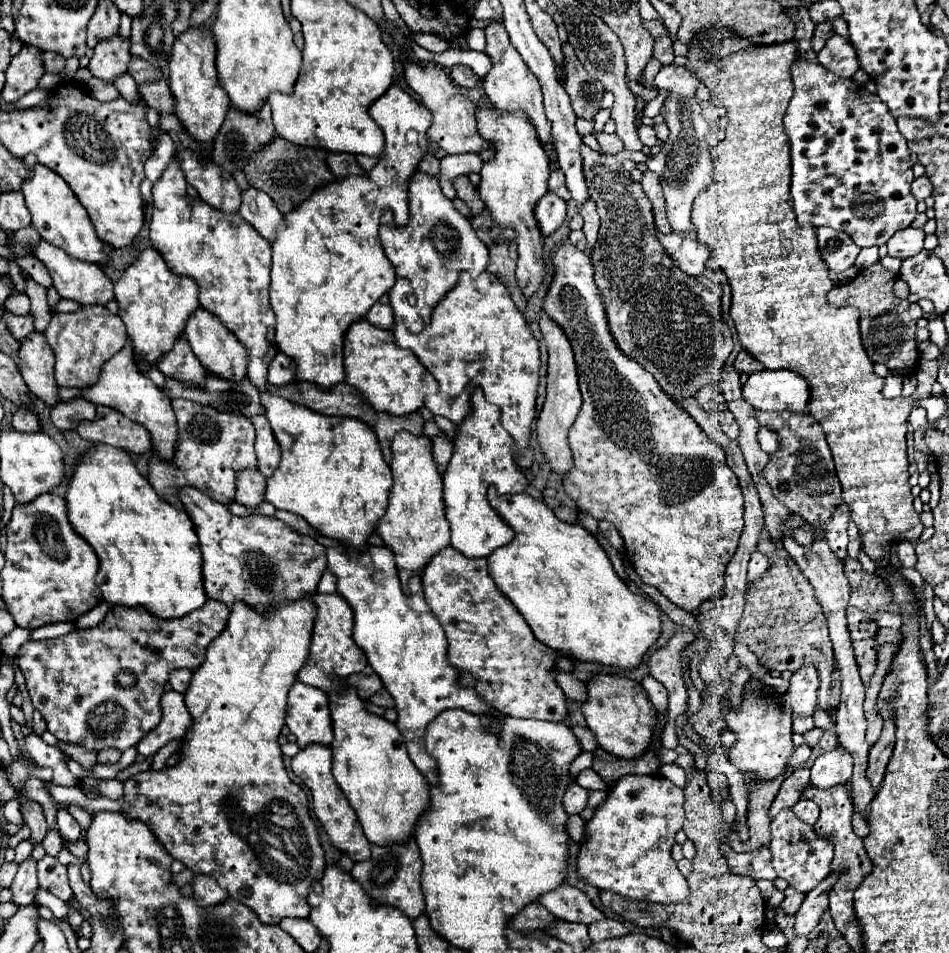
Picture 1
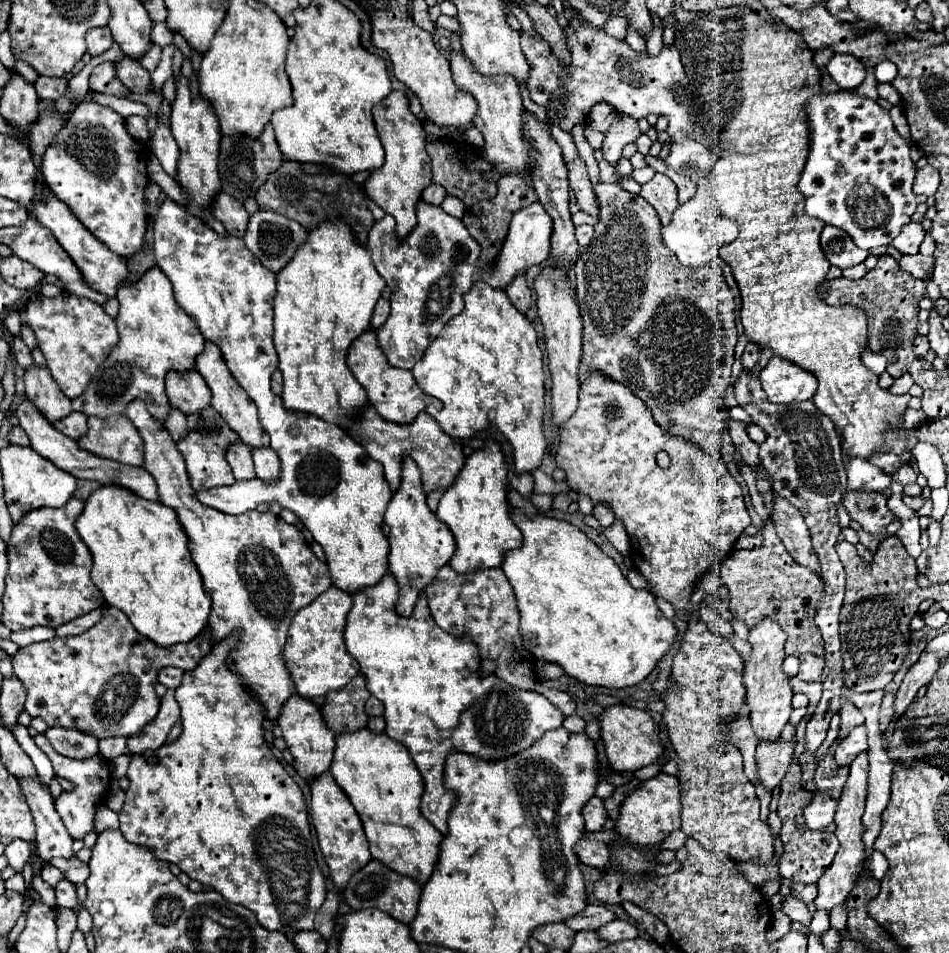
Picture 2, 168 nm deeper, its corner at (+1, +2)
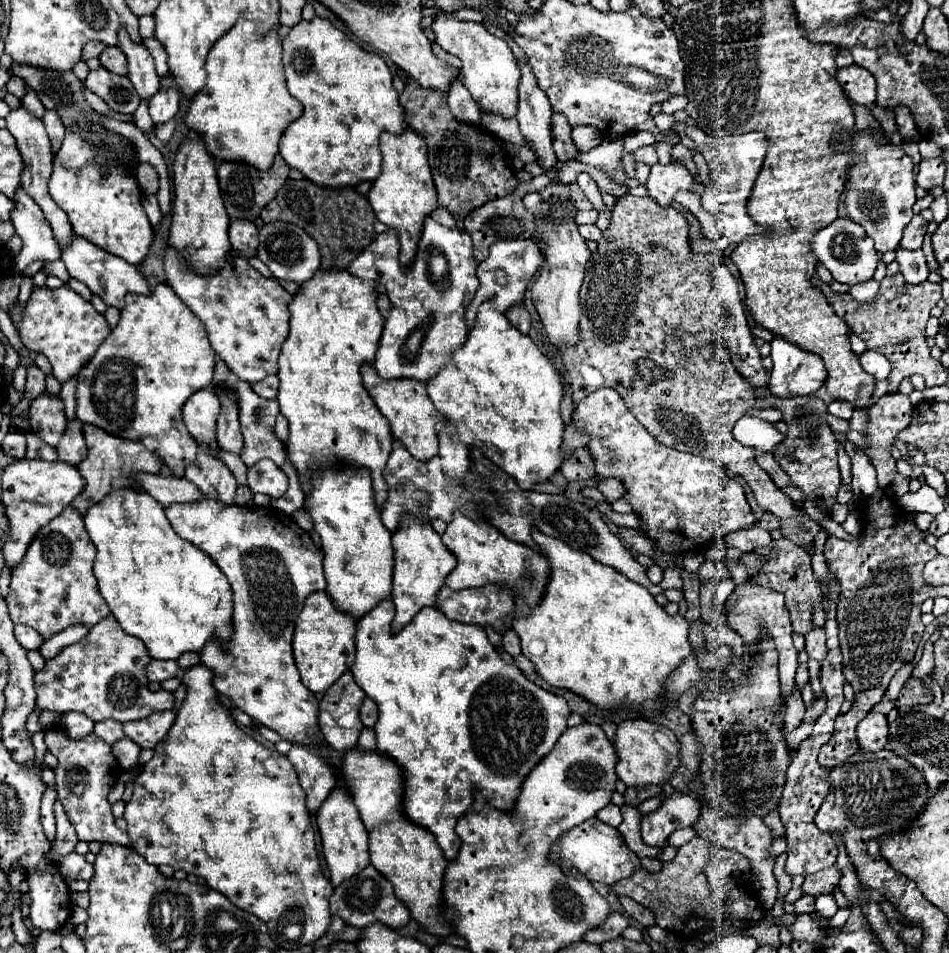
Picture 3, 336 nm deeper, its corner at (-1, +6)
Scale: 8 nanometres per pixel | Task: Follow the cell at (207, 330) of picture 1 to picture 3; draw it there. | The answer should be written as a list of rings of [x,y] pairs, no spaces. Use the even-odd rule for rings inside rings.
[[[217,359],[215,363],[215,373],[213,373],[213,387],[221,383],[221,387],[229,387],[229,391],[233,391],[233,395],[237,395],[237,407],[239,407],[239,421],[241,421],[241,433],[243,433],[243,439],[245,439],[245,449],[243,449],[243,463],[247,467],[255,465],[257,461],[261,459],[273,459],[279,467],[283,465],[285,461],[285,449],[281,445],[281,441],[277,439],[273,427],[275,427],[275,417],[279,415],[279,403],[277,399],[261,399],[257,397],[257,393],[251,389],[249,383],[237,379],[233,375],[233,371],[229,371],[229,367]]]

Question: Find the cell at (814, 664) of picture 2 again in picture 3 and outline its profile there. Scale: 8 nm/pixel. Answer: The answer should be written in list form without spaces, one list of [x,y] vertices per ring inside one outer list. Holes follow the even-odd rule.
[[[823,629],[811,631],[811,633],[805,637],[805,651],[807,651],[809,659],[815,659],[815,661],[819,661],[819,663],[825,661],[827,645],[825,645],[825,631],[823,631]]]

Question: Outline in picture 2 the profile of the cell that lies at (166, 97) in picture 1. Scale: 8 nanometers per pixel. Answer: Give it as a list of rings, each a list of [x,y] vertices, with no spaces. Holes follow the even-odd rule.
[[[119,59],[115,63],[119,81],[131,91],[131,93],[147,93],[147,87],[151,85],[149,73],[133,59]]]

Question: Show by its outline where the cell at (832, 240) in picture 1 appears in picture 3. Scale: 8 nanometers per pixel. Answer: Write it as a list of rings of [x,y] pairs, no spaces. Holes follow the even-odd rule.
[[[837,217],[831,225],[817,231],[811,241],[811,249],[813,249],[813,255],[819,259],[819,263],[823,263],[833,273],[833,279],[839,283],[855,285],[855,283],[867,281],[873,277],[877,269],[879,257],[873,247],[873,241],[865,235],[865,229],[859,223],[853,223],[847,217]]]

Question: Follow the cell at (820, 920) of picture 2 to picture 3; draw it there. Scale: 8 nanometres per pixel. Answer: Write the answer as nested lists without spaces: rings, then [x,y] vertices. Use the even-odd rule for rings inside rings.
[[[829,893],[829,895],[819,895],[817,897],[817,901],[815,901],[815,909],[817,909],[817,913],[821,913],[823,917],[833,917],[835,913],[837,913],[837,903],[835,903],[835,899],[833,899],[833,895]]]

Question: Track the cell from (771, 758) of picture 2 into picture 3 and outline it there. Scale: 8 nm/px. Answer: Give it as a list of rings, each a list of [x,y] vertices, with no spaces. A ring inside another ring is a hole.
[[[811,707],[809,711],[807,711],[807,715],[805,715],[805,719],[801,721],[801,725],[797,727],[797,729],[793,729],[791,733],[787,733],[785,735],[785,743],[787,743],[787,747],[789,747],[789,751],[791,751],[791,755],[797,751],[797,747],[799,747],[799,743],[801,741],[805,741],[809,735],[811,735],[811,731],[813,731],[813,723],[815,723],[815,719],[819,717],[819,713],[823,711],[823,707]]]

